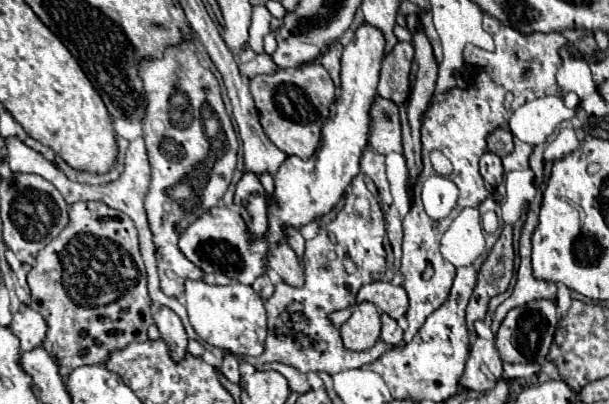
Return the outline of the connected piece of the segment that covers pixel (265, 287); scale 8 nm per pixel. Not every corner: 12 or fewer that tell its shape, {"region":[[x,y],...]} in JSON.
{"region":[[268,275],[258,277],[252,289],[262,297],[270,299],[274,287]]}

